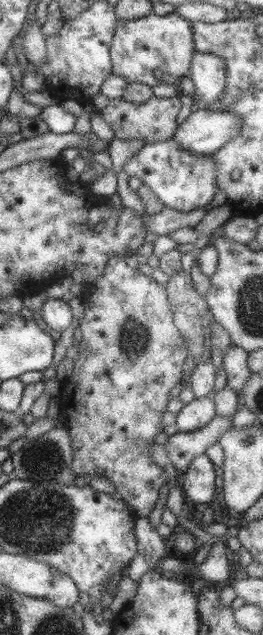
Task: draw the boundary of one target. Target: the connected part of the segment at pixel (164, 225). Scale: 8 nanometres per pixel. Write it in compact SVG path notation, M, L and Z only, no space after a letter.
M204 206L189 212L179 212L167 207L163 207L160 213L144 217L142 220L143 231L153 233L157 236L168 236L171 231L181 229L181 227L195 228L195 226L207 215L210 206Z

